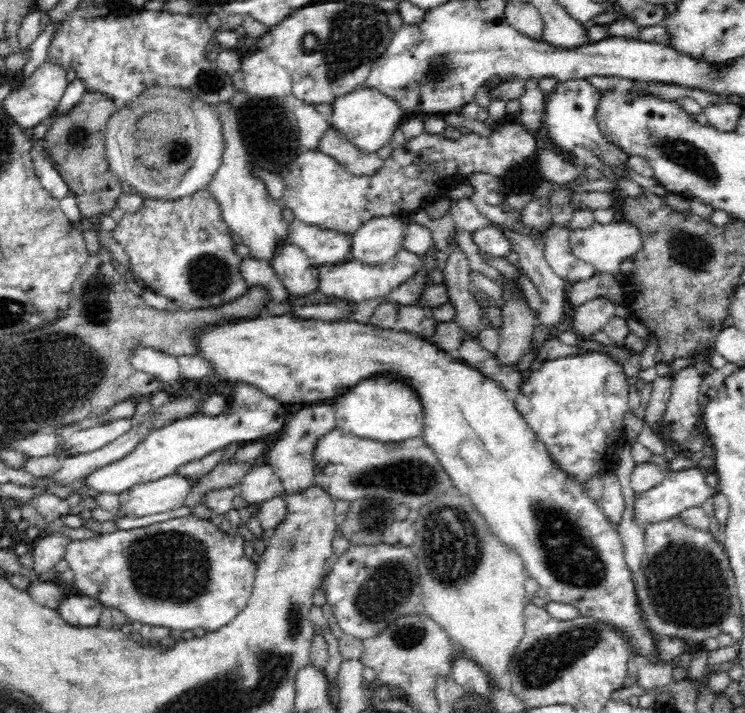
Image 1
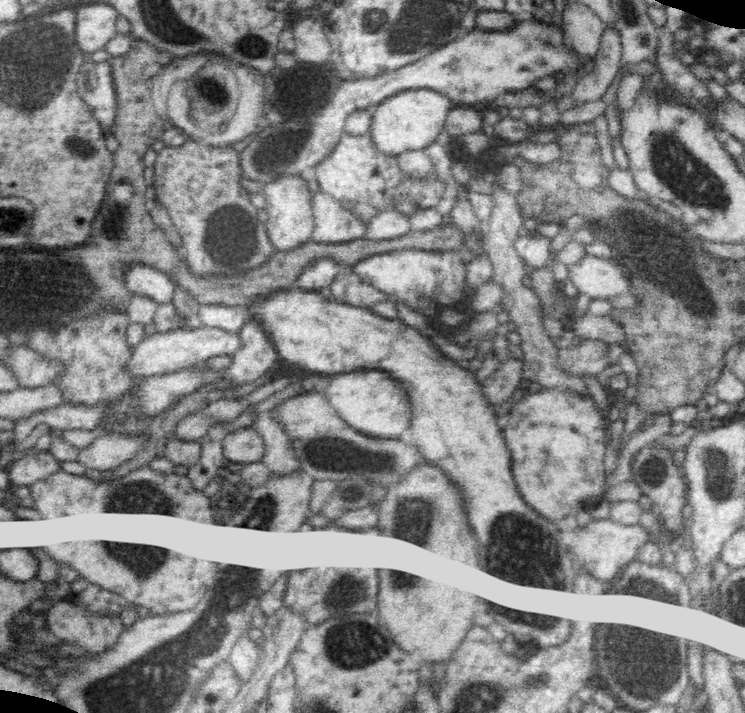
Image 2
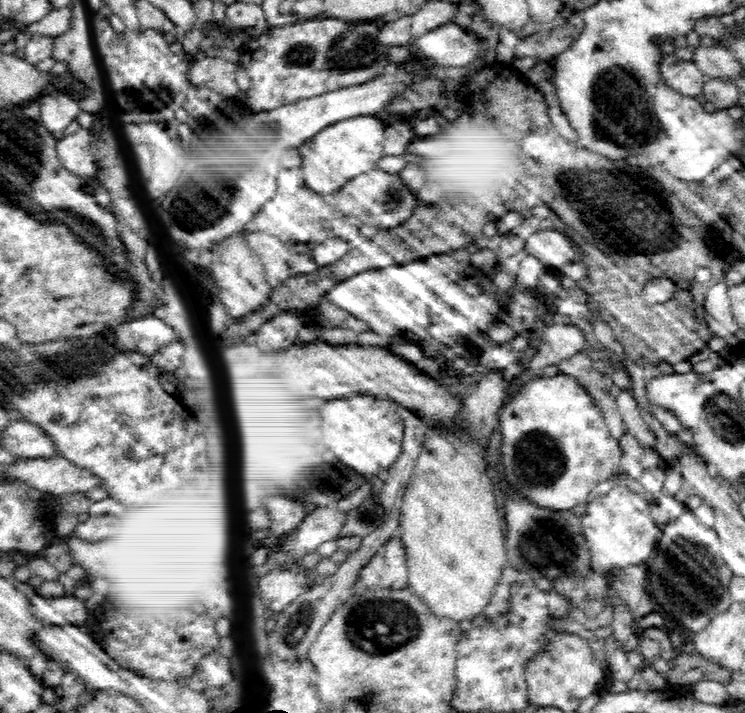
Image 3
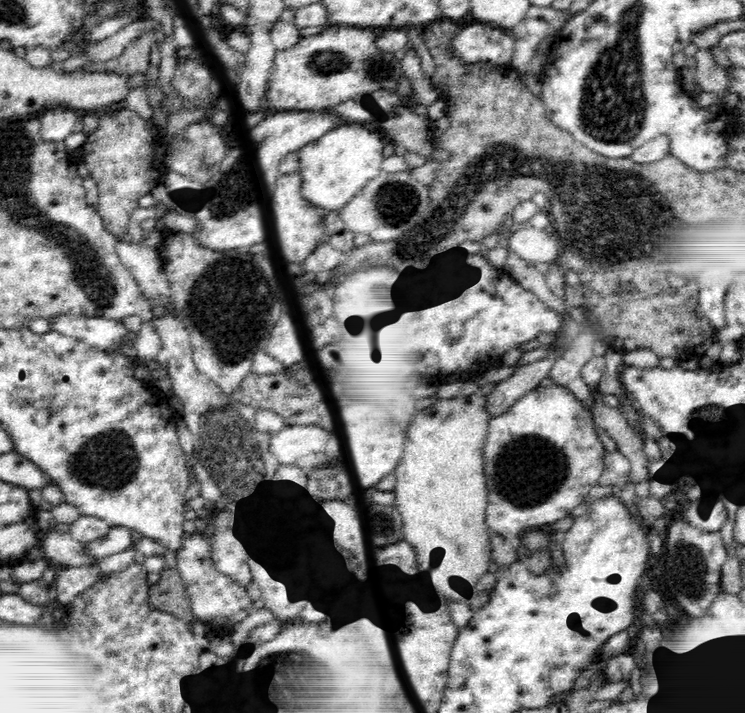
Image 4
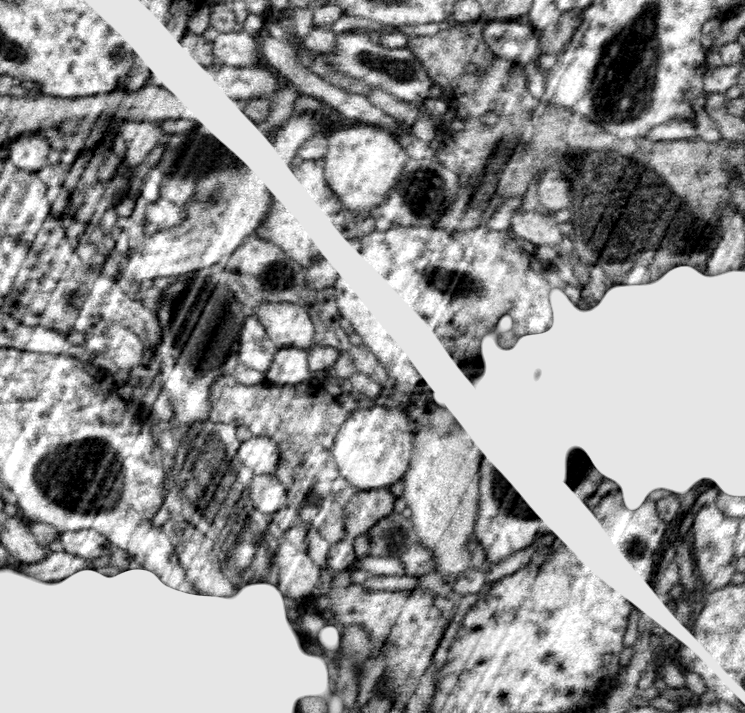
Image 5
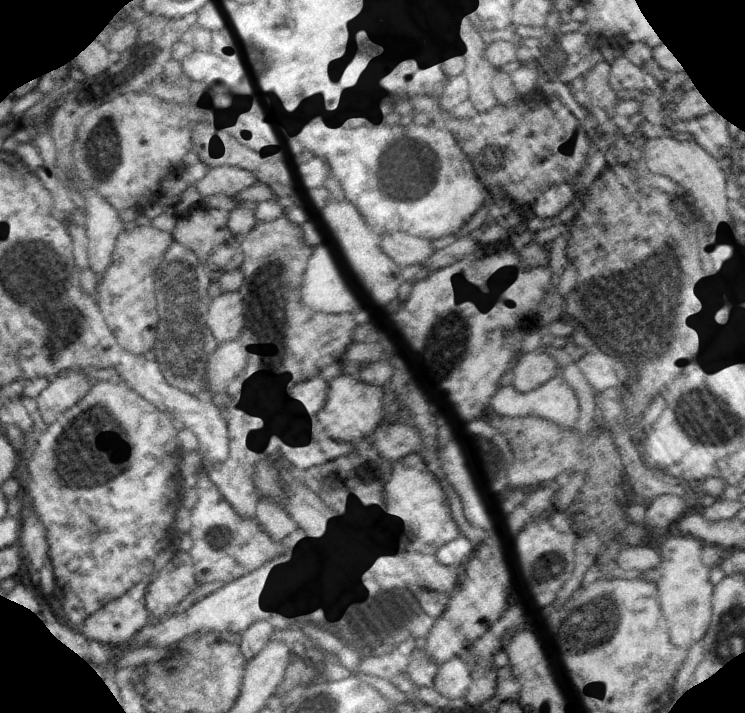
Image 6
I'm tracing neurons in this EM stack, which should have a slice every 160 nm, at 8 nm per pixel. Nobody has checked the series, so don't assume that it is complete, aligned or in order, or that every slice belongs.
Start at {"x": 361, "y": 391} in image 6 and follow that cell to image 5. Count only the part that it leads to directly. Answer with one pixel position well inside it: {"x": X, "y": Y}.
{"x": 289, "y": 325}

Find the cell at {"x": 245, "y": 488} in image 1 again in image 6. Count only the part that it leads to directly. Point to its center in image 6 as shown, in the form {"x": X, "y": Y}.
{"x": 226, "y": 312}

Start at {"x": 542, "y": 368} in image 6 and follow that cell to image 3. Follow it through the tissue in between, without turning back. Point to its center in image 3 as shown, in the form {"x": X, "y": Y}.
{"x": 554, "y": 247}

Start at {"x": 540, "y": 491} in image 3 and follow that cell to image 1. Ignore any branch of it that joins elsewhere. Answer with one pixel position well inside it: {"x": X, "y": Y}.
{"x": 576, "y": 405}

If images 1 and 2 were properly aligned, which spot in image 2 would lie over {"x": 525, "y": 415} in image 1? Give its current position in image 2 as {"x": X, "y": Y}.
{"x": 513, "y": 429}

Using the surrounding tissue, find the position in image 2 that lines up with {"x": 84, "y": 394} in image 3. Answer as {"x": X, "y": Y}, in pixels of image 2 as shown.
{"x": 56, "y": 317}

